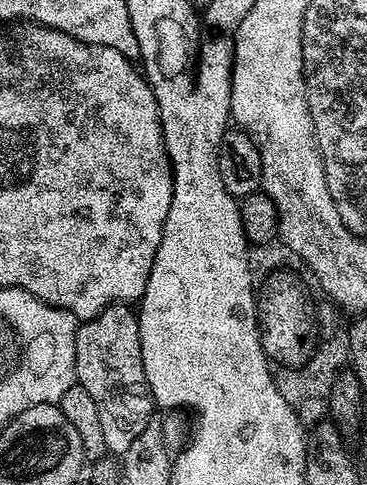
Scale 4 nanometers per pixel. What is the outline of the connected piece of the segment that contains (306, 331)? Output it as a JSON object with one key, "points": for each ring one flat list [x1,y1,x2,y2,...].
{"points":[[291,269,282,271,266,272,263,288,260,286,255,300,255,314,259,325,259,340,263,346,264,353,268,360,280,368,304,367,307,362,315,357,317,348,317,324,315,322,316,304,311,303,311,295,307,292,307,287,303,284,303,279,299,275,294,275]]}

